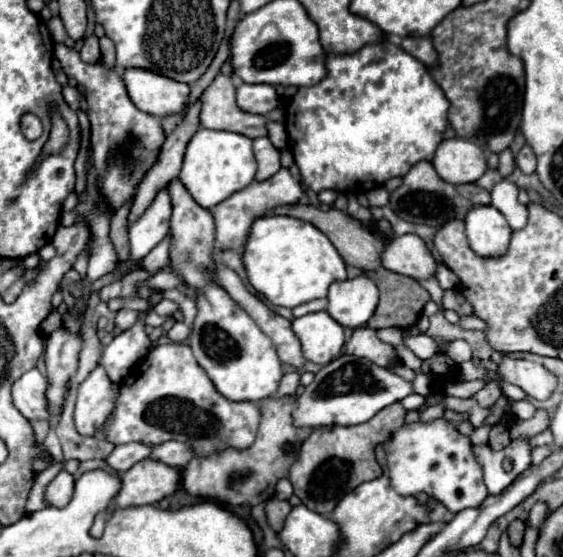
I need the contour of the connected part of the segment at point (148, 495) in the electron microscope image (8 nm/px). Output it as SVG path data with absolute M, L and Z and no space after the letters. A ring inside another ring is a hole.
M143 459L139 461L137 465L133 465L129 471L125 471L121 475L121 489L119 493L113 497L113 501L109 503L109 507L105 511L101 511L97 517L95 517L95 523L91 527L91 535L97 539L103 535L103 529L109 521L109 517L113 515L113 511L117 509L127 509L127 507L139 507L139 505L155 505L157 501L161 501L163 497L169 497L179 485L179 471L169 467L169 465L161 465L159 461L153 461L153 459Z

